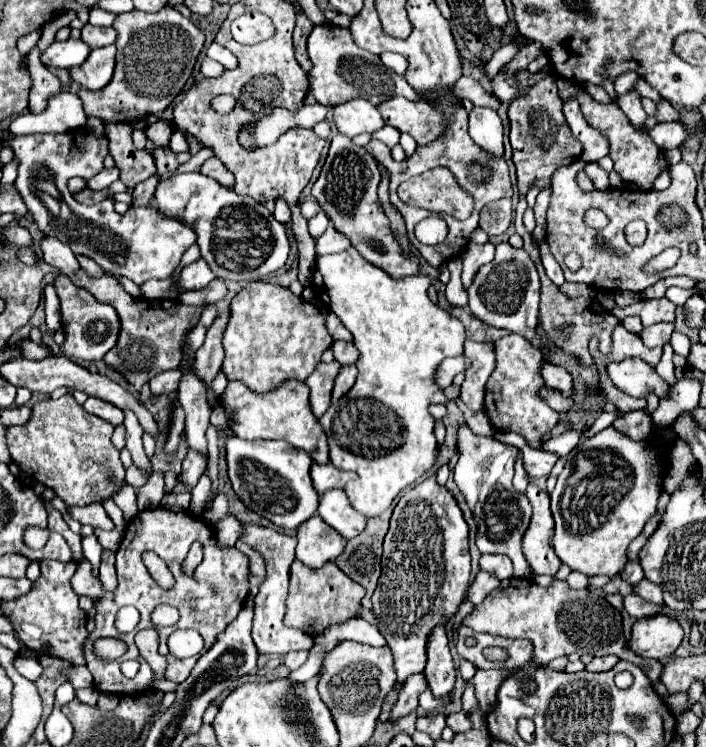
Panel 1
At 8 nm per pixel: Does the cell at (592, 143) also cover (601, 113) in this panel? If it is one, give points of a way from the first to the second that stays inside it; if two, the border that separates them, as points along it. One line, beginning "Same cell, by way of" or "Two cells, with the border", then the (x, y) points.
Two cells, with the border (577, 100), (585, 120), (593, 128), (598, 128), (598, 131), (601, 131), (602, 135), (606, 136), (606, 139), (609, 139), (609, 155)

